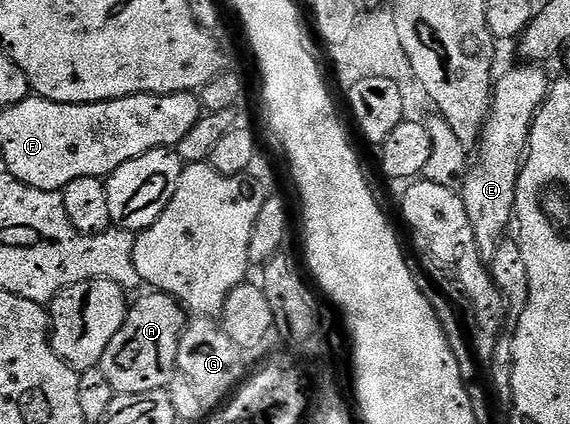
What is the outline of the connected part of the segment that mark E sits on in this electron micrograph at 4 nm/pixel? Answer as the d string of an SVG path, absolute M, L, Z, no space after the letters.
M521 65L525 67L513 67L510 71L500 72L499 78L493 84L493 101L489 104L489 116L485 119L485 128L481 130L481 142L475 158L466 174L464 183L459 188L459 194L463 205L467 209L467 218L471 220L471 229L475 233L475 245L481 254L485 264L495 257L495 249L506 238L511 224L514 222L513 206L515 205L515 185L519 181L521 165L525 161L525 147L529 144L529 130L533 124L533 118L538 109L543 105L545 98L549 96L551 79L541 72L537 65Z

